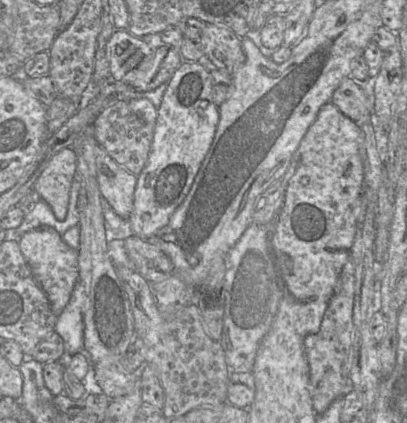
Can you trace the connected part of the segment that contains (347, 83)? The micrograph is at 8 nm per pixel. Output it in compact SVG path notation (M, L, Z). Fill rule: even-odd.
M350 76L342 80L329 102L359 127L370 119L371 100L364 89Z

